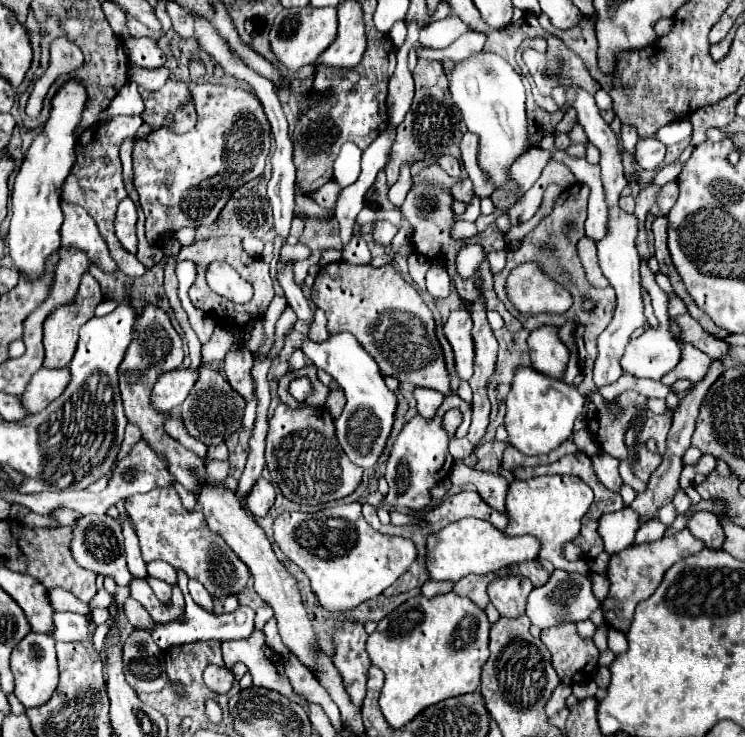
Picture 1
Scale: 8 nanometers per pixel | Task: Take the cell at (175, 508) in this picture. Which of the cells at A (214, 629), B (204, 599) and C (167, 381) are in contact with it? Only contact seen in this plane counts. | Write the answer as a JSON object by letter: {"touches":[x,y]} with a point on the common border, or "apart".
{"A":{"touches":[184,571]},"B":{"touches":[203,586]},"C":"apart"}

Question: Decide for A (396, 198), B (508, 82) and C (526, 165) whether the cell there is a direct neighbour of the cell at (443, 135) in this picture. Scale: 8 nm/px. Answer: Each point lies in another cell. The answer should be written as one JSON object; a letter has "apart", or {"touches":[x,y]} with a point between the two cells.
{"A":{"touches":[398,172]},"B":{"touches":[454,105]},"C":"apart"}

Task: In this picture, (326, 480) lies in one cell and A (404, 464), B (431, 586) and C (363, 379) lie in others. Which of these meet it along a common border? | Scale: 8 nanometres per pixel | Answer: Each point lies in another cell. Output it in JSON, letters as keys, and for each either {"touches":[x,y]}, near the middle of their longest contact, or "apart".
{"A":"apart","B":"apart","C":{"touches":[343,449]}}

